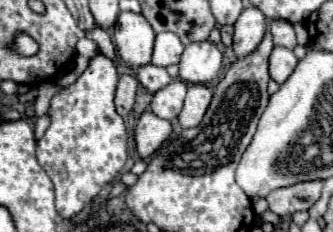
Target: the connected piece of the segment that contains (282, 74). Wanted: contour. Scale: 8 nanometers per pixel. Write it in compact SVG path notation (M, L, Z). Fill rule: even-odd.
M274 47L272 55L270 55L270 77L276 83L282 85L292 75L296 63L298 63L298 59L296 59L296 55L290 49Z

